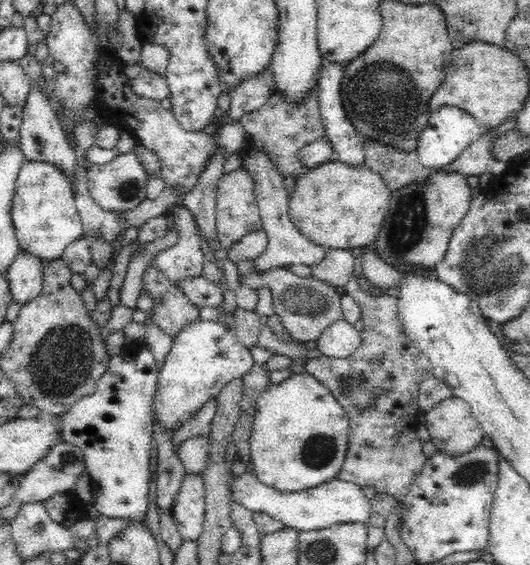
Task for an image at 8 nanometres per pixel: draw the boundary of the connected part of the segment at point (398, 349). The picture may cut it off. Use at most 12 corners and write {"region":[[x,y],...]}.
{"region":[[360,275],[361,344],[304,362],[349,419],[335,478],[401,501],[430,362]]}

